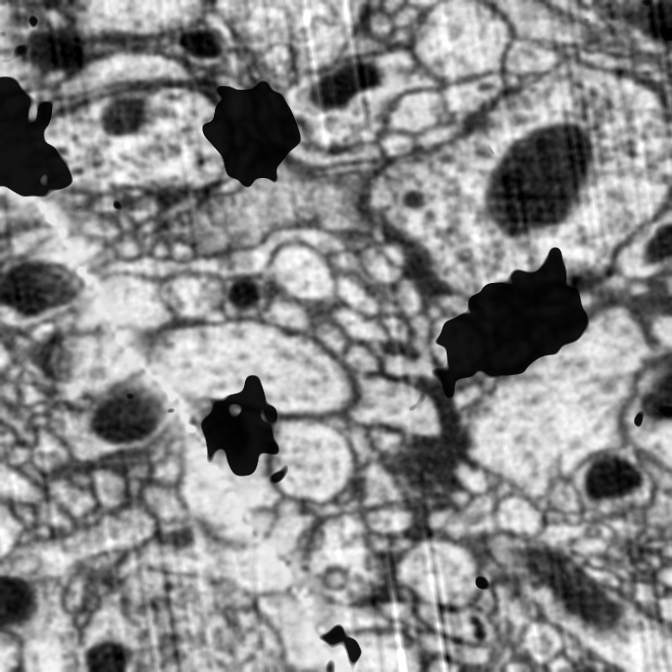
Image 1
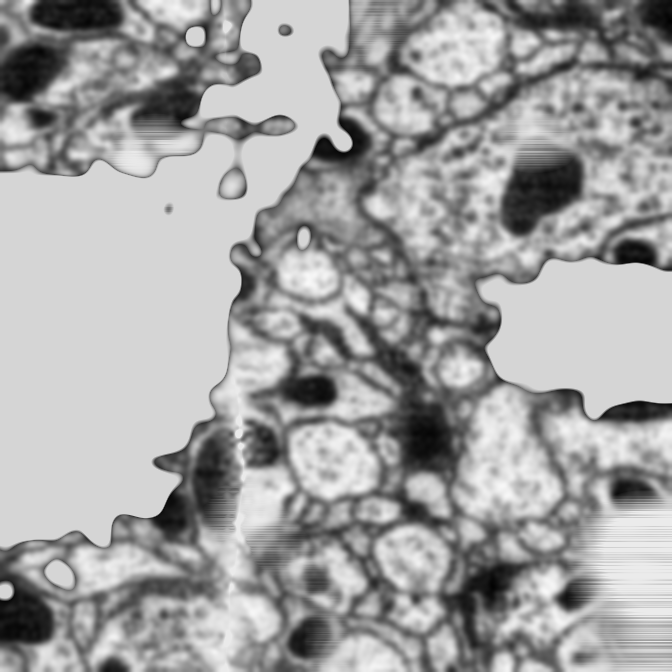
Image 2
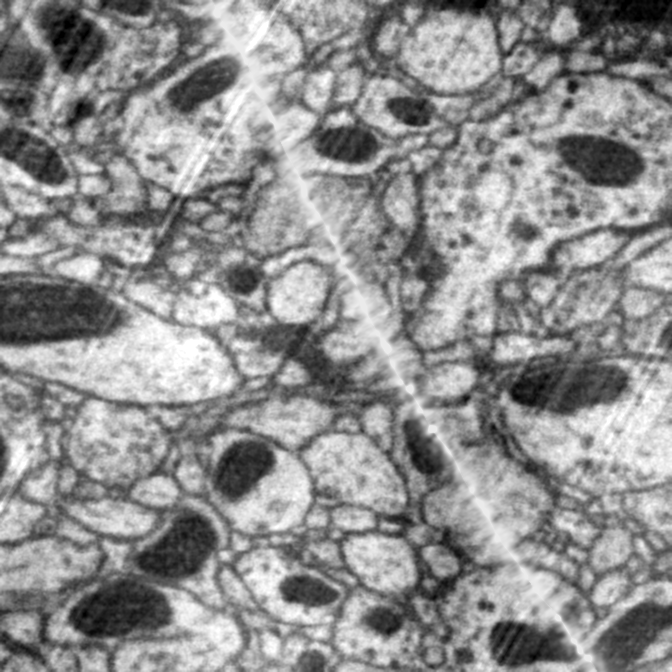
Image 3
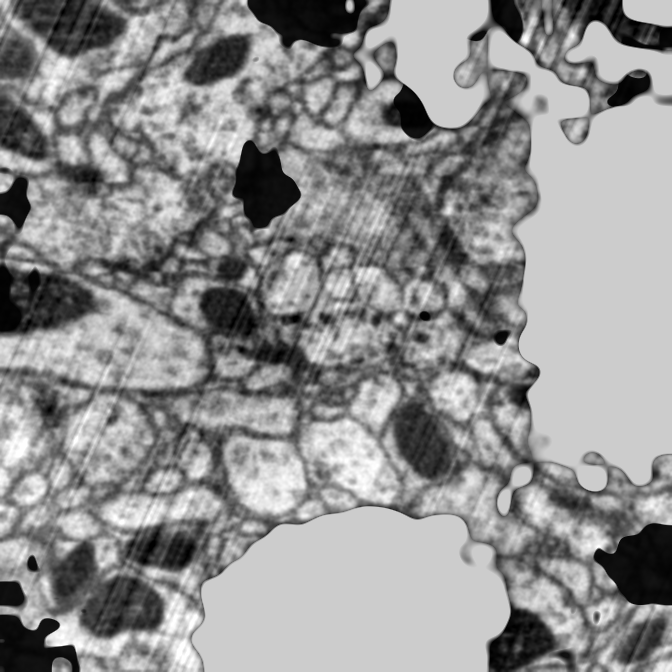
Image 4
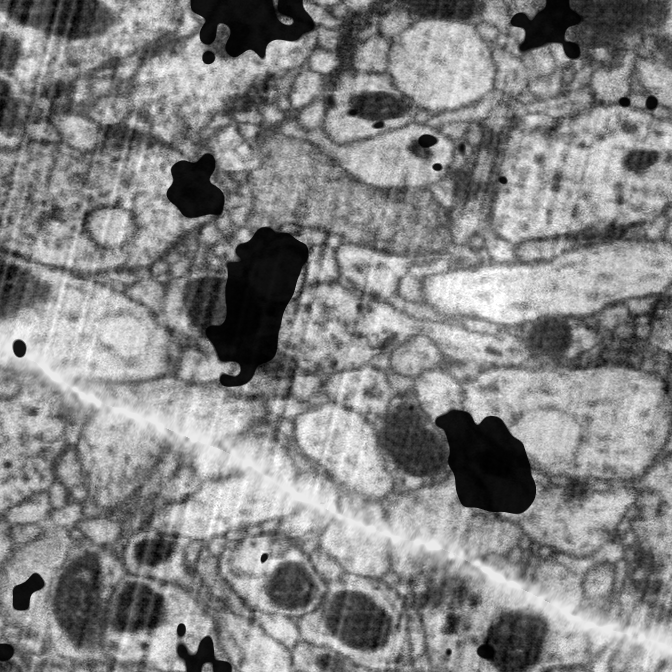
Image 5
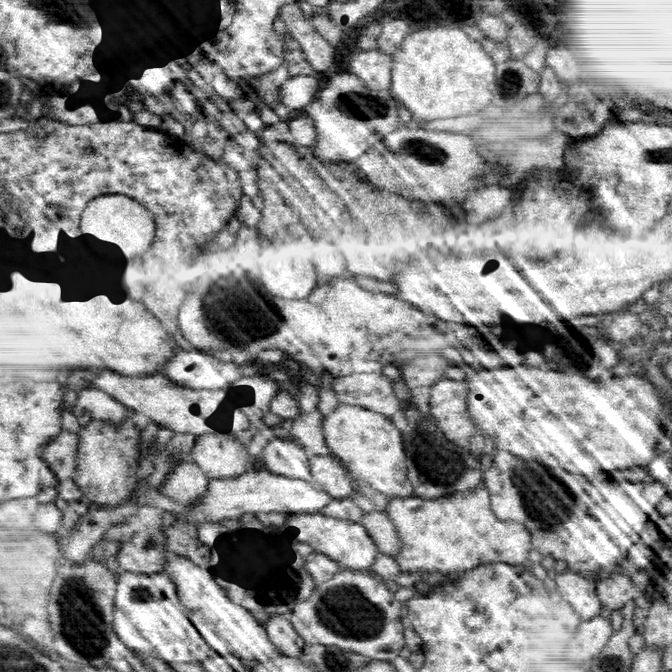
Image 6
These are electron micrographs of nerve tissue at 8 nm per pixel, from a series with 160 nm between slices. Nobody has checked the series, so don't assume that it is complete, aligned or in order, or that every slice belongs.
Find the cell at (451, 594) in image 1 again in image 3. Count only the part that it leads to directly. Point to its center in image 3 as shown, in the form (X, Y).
(387, 564)

